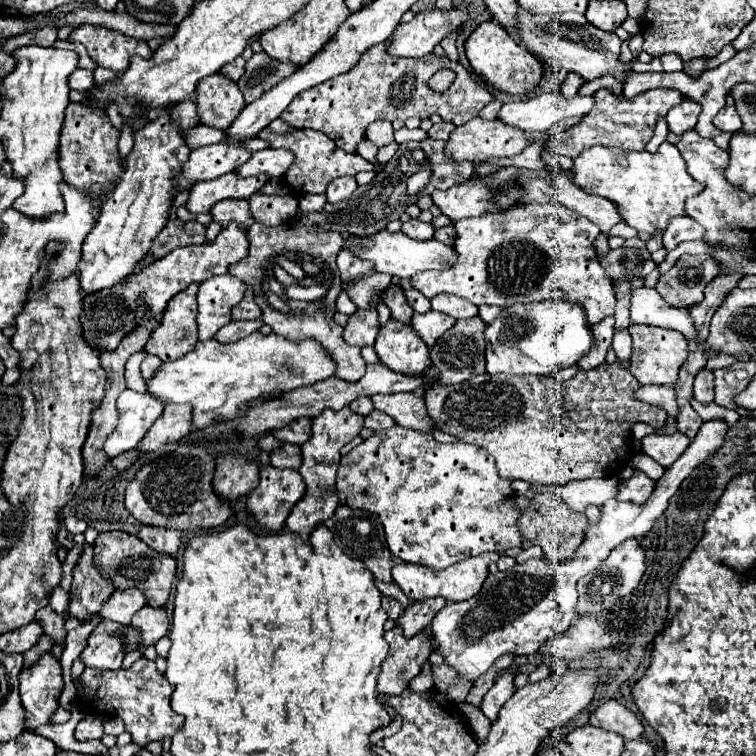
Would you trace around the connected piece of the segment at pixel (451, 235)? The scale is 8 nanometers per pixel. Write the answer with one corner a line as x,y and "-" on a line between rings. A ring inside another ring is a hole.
449,224
449,226
443,226
443,228
435,230
435,238
437,238
437,240
441,240
443,244
449,244
449,246
453,246
453,240
455,240
455,228
453,228
453,224

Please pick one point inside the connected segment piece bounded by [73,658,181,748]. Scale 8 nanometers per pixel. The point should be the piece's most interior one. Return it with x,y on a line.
139,695

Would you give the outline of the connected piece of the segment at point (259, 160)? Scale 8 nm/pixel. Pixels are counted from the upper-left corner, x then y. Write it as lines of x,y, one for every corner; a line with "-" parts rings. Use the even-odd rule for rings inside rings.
267,148
259,150
251,156
245,166
239,166
235,172
241,176
255,176
255,174
269,174
271,178
281,178
289,166
293,164
295,156
283,148

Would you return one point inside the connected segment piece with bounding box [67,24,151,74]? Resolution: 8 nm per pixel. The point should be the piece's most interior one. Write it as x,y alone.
110,50

